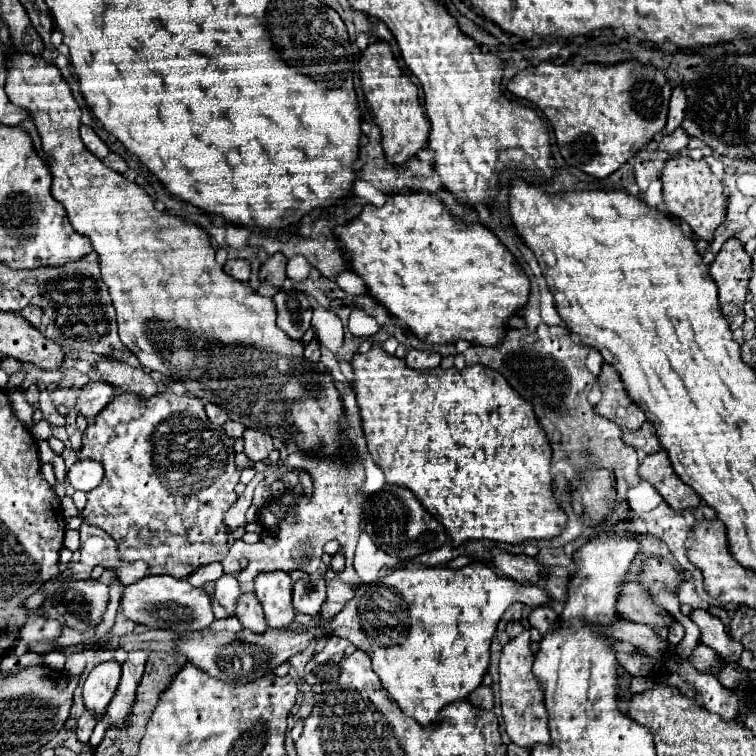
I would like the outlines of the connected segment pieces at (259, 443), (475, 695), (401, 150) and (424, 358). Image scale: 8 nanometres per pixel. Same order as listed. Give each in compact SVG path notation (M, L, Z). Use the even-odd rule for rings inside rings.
M248 428L244 432L244 454L258 462L258 460L268 460L268 454L274 450L274 444L272 444L272 436L270 434L264 434L260 430L252 430Z
M480 684L480 686L468 696L468 702L472 702L472 704L478 706L478 708L492 710L492 706L494 706L494 694L492 694L492 690L490 690L488 686Z
M380 40L372 42L364 52L361 52L359 74L368 108L374 116L374 122L378 124L378 128L382 132L384 156L390 164L404 164L420 148L426 146L428 132L430 132L426 112L418 100L418 88L412 84L412 80L398 66L390 44L380 42Z
M408 350L406 352L406 364L408 368L414 370L428 370L428 368L436 368L442 360L442 356L438 352L422 352L422 350Z

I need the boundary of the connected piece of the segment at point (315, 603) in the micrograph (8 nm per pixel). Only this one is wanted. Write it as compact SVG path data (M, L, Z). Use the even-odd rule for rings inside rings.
M302 578L294 584L294 610L316 616L326 600L324 578Z

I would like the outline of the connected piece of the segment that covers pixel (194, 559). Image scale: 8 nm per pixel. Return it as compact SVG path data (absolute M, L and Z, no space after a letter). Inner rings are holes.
M164 384L164 388L152 396L152 400L136 400L136 396L128 396L128 394L116 394L114 400L94 418L96 422L90 424L86 428L86 432L82 434L82 448L80 448L80 458L84 460L96 460L104 466L104 480L98 488L88 492L88 502L86 508L82 510L82 516L86 518L88 524L94 524L98 528L102 528L108 536L112 536L118 544L118 552L124 560L144 560L150 566L150 574L170 574L174 578L184 578L190 572L194 572L196 568L210 564L210 562L220 562L226 554L228 554L228 536L226 536L226 524L224 524L224 514L226 510L236 502L236 484L240 480L240 470L234 464L234 448L232 448L232 440L226 436L226 432L222 432L220 426L212 426L202 400L198 400L196 396L190 394L174 394L172 392L172 384Z

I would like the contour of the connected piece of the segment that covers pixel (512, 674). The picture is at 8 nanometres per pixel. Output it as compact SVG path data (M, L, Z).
M522 632L520 636L512 638L500 654L500 706L504 716L506 734L518 746L532 746L532 744L550 744L548 734L548 712L542 702L542 690L532 674L532 658L530 652L530 634Z

